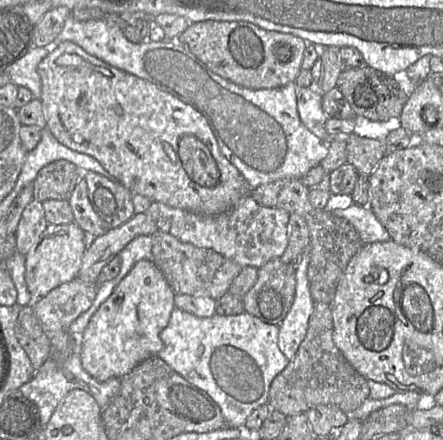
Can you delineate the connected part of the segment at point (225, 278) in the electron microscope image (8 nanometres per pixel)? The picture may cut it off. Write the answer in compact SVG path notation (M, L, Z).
M162 231L154 233L151 240L152 262L162 272L175 294L207 296L217 301L229 291L233 280L243 268L211 249L182 242Z

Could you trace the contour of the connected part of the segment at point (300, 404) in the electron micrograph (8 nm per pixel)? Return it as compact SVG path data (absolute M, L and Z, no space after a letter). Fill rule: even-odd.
M316 303L308 330L296 355L271 383L267 404L285 416L305 414L320 405L336 406L345 414L370 398L368 380L346 360L333 341L333 317L329 304Z

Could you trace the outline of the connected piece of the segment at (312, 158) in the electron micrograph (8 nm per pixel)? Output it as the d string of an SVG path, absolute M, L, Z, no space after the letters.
M70 15L54 41L55 44L69 41L77 44L88 54L107 64L147 80L161 90L194 106L208 119L219 149L247 182L250 189L282 179L301 179L311 168L319 165L328 154L327 142L314 135L300 120L297 110L298 85L292 81L273 89L252 90L240 87L212 72L187 47L177 39L160 42L146 40L130 42L121 27L105 18L76 21Z

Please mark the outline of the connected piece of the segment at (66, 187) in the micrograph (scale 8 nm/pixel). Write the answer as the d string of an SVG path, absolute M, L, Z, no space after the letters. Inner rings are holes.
M64 159L44 166L33 181L33 198L40 202L48 199L68 200L82 171L72 162Z

